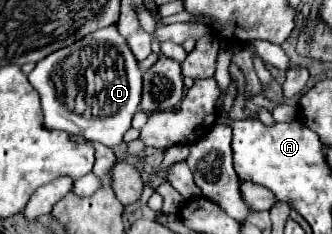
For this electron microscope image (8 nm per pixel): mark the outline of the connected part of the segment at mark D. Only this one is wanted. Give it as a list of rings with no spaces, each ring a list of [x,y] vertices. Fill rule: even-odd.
[[[106,27],[76,41],[72,47],[58,49],[46,59],[38,61],[34,71],[28,75],[28,79],[32,87],[40,93],[46,127],[66,131],[72,135],[82,135],[88,141],[98,141],[108,147],[116,147],[122,143],[122,137],[130,129],[130,121],[140,107],[140,93],[142,93],[140,75],[142,73],[138,69],[138,63],[132,51],[128,49],[124,37],[118,33],[116,27]],[[84,59],[96,59],[98,97],[94,95],[92,101],[88,97],[86,111],[74,113],[74,99],[82,93],[80,89],[76,93],[66,93],[66,91],[62,93],[62,73],[82,73],[82,77],[86,79]]]

